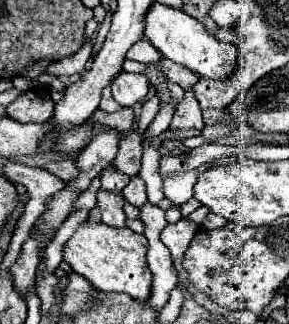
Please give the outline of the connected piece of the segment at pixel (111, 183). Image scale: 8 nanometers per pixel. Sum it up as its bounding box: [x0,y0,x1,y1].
[102,167,130,193]

